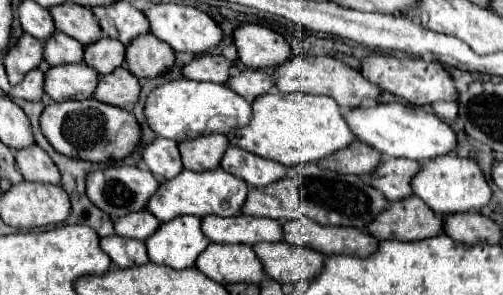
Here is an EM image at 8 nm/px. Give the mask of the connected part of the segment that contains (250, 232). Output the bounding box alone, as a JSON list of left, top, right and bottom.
[201,216,283,244]

